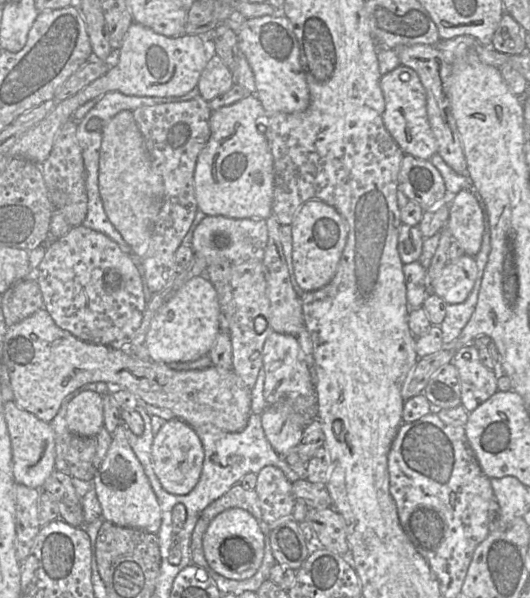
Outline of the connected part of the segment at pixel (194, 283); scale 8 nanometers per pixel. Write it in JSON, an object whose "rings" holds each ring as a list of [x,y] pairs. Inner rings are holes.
{"rings":[[[205,276],[187,281],[153,316],[145,342],[150,360],[165,364],[195,361],[208,355],[219,328],[219,303],[214,285]]]}

